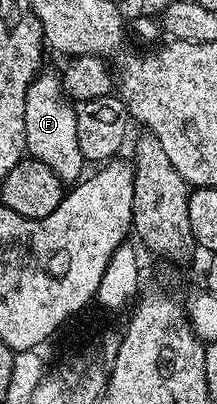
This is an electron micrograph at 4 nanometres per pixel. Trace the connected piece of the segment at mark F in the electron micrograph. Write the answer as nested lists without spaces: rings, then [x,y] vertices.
[[[44,69],[35,75],[34,80],[29,84],[29,92],[25,92],[25,144],[27,154],[30,157],[41,160],[64,184],[75,184],[84,177],[85,163],[81,156],[81,147],[77,145],[77,120],[75,119],[76,107],[72,105],[66,94],[63,92],[63,79],[58,73]]]

